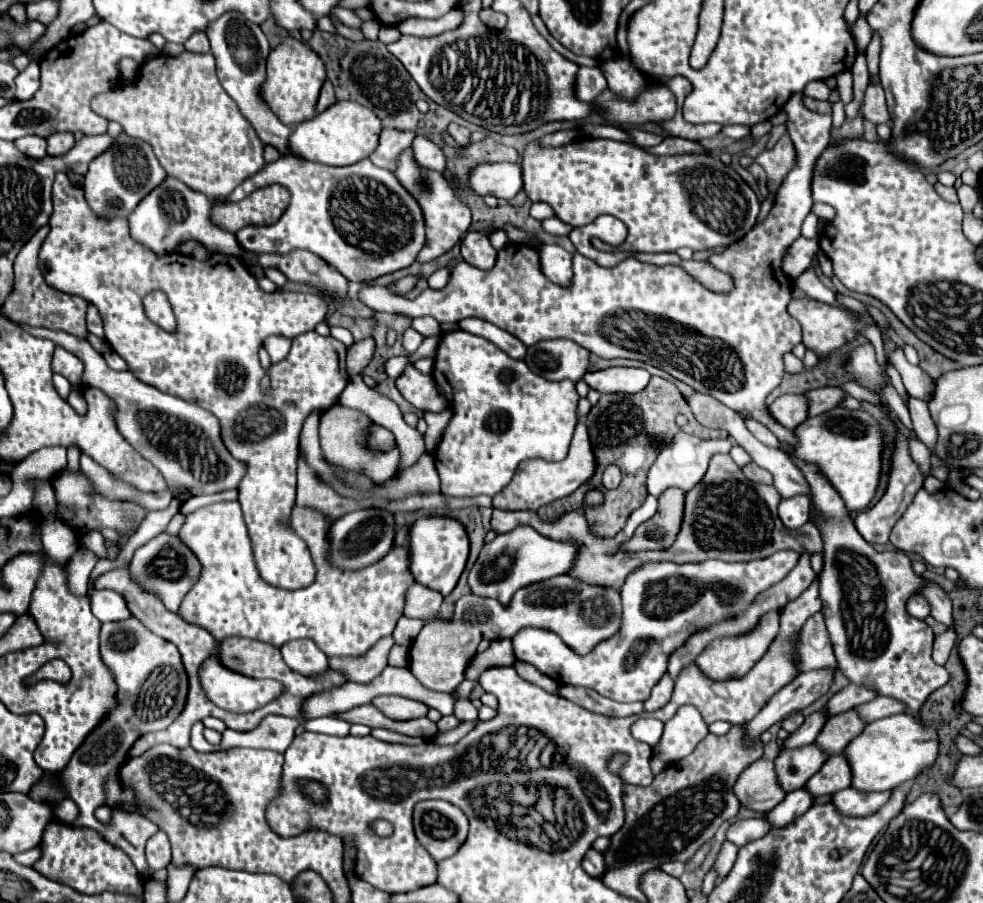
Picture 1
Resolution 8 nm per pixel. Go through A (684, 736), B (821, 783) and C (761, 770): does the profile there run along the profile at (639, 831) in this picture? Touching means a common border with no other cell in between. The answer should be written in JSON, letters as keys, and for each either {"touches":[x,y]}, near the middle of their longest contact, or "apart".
{"A":{"touches":[690,752]},"B":"apart","C":{"touches":[738,778]}}

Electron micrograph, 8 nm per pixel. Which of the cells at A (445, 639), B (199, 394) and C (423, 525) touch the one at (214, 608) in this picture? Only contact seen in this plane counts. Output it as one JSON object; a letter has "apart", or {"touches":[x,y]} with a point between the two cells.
{"A":{"touches":[405,597]},"B":{"touches":[296,535]},"C":{"touches":[409,564]}}

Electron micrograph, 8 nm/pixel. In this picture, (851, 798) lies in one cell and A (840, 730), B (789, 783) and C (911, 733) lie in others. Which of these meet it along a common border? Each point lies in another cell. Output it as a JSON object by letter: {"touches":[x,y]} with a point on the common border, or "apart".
{"A":"apart","B":"apart","C":{"touches":[870,792]}}

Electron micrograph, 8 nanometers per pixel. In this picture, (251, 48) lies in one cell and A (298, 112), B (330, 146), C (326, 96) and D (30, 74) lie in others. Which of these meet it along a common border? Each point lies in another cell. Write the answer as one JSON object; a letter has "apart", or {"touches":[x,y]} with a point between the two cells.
{"A":{"touches":[265,101]},"B":{"touches":[287,141]},"C":"apart","D":"apart"}

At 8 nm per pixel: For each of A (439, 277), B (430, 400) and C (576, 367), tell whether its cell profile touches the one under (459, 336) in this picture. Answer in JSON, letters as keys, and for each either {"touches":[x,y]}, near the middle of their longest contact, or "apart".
{"A":"apart","B":{"touches":[440,389]},"C":{"touches":[544,377]}}

